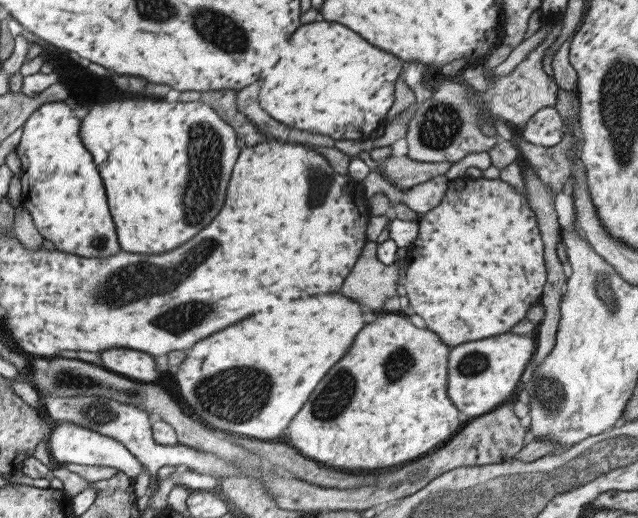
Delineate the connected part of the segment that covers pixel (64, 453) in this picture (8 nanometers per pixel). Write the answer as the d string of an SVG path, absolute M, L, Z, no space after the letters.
M72 421L53 424L49 453L56 460L58 466L62 463L78 463L79 465L114 467L132 479L135 479L144 469L142 463L121 442Z

